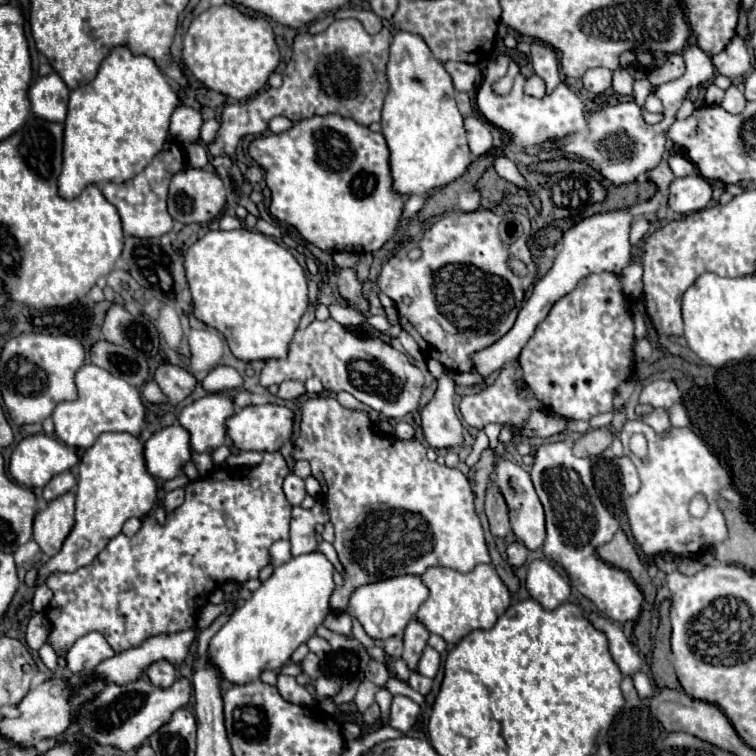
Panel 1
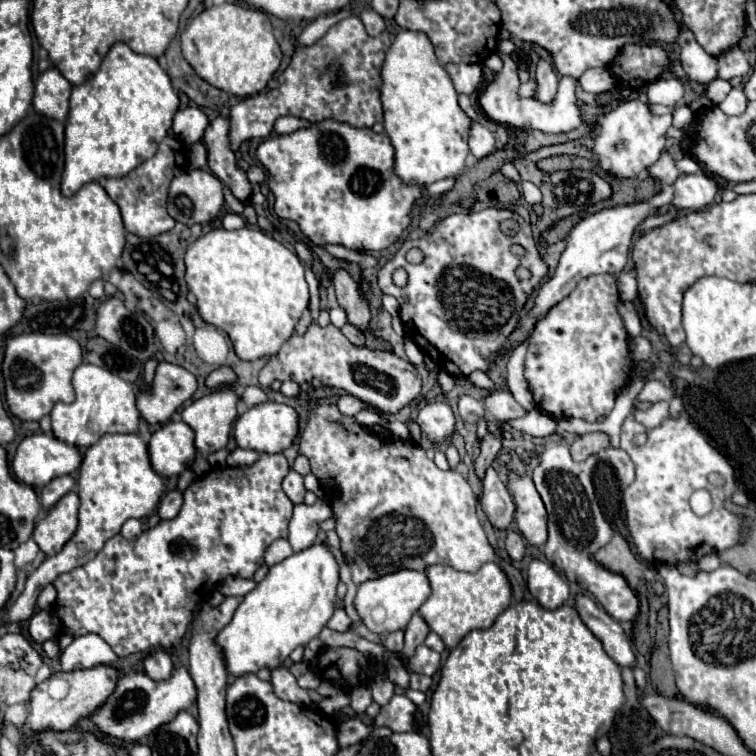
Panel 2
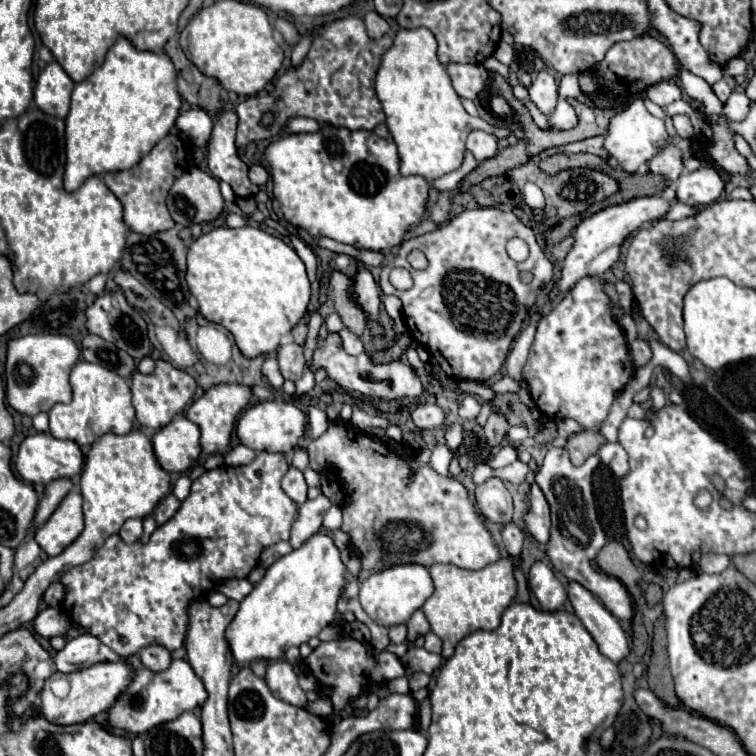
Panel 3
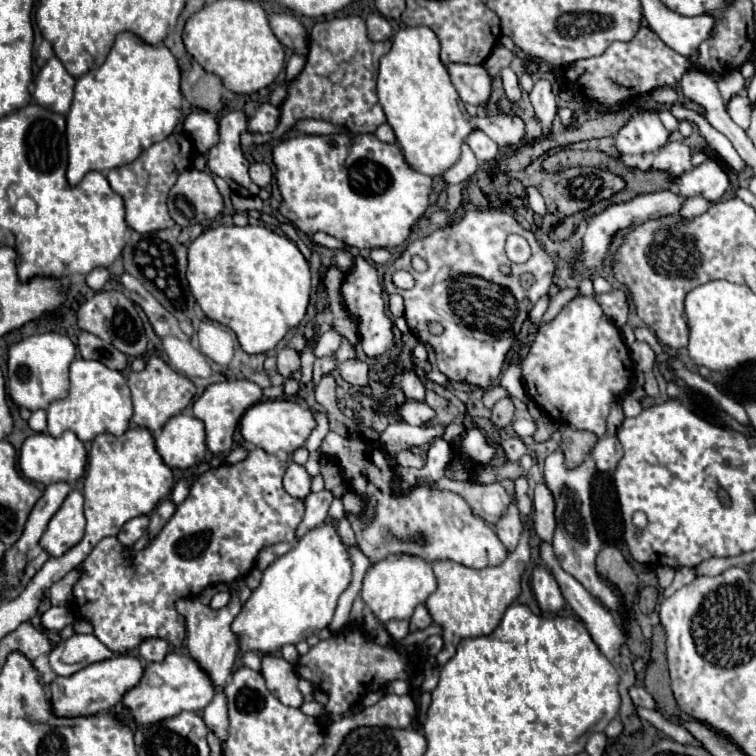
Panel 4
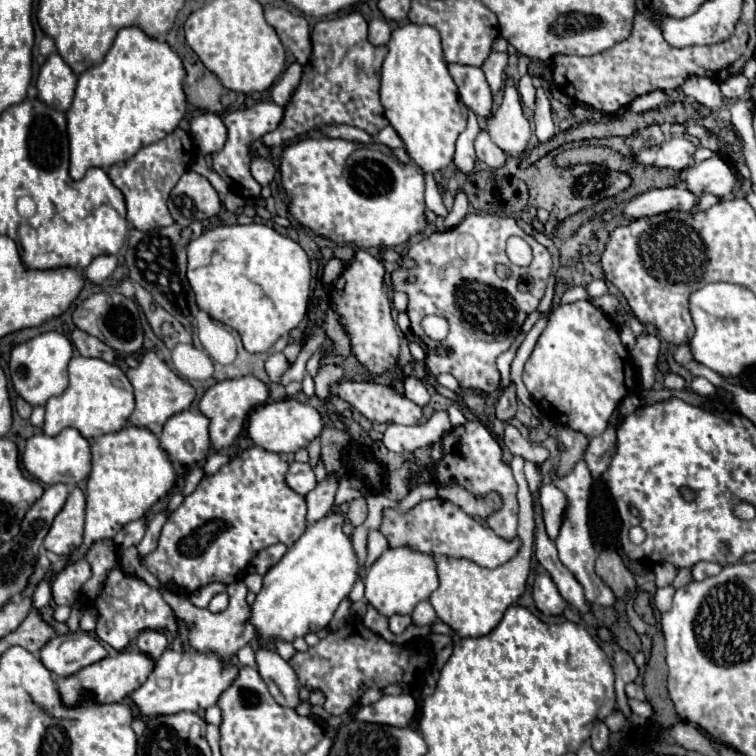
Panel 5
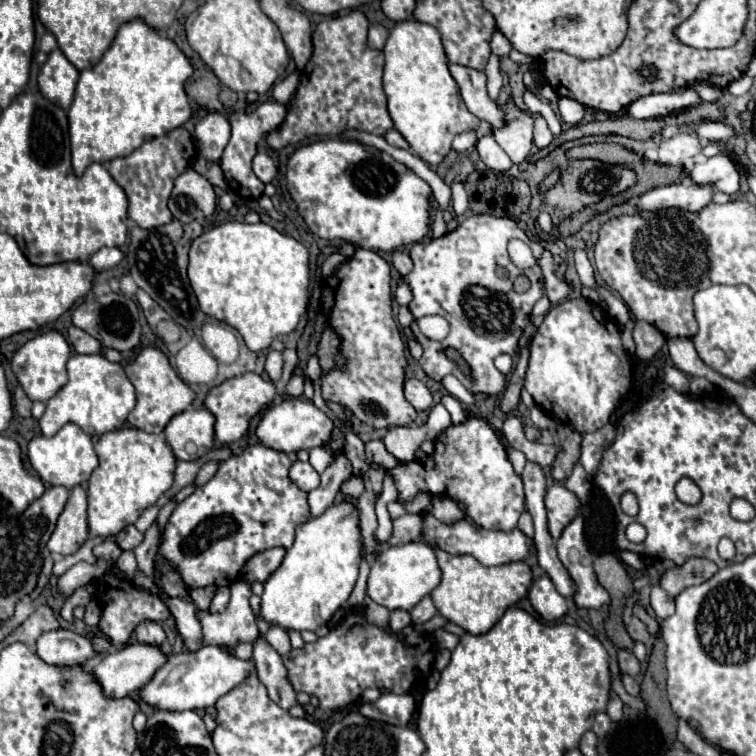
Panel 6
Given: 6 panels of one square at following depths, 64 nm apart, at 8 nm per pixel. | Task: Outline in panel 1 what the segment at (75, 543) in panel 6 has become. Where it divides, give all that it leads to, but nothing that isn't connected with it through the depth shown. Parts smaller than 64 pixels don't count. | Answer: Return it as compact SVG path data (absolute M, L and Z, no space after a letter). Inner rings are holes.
M66 492L52 502L48 502L34 518L34 540L46 556L56 556L64 536L72 530L74 494Z

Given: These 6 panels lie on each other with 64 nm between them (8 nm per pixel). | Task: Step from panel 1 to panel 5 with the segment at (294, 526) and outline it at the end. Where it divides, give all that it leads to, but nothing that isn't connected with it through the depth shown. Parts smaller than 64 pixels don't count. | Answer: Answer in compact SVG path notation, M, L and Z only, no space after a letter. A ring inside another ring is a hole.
M332 476L332 478L324 478L322 484L318 484L312 492L308 492L308 496L306 496L306 504L308 504L306 522L308 524L318 522L332 512L332 502L334 502L336 490L338 490L338 480Z

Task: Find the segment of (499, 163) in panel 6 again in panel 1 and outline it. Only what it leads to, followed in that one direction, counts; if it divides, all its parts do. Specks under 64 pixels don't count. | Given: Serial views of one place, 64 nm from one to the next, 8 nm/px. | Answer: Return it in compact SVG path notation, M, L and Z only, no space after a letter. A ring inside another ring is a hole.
M474 112L472 116L464 118L464 130L468 134L468 146L474 156L482 156L492 150L492 136L488 126L482 122L480 114Z

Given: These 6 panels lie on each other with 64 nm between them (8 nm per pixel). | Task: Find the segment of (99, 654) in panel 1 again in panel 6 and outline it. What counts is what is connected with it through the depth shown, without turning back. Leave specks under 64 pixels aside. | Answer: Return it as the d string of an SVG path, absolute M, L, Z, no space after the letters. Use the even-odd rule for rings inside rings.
M62 628L40 636L36 654L50 666L86 666L92 658L98 656L86 636Z

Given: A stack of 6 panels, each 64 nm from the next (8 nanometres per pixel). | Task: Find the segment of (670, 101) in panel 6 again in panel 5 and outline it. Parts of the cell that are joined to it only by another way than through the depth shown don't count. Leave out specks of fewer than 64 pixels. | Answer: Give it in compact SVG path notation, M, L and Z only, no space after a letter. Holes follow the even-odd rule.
M653 91L634 99L629 105L629 108L639 114L640 112L646 112L646 110L659 108L662 104L668 104L668 102L670 100L668 100L665 92Z

